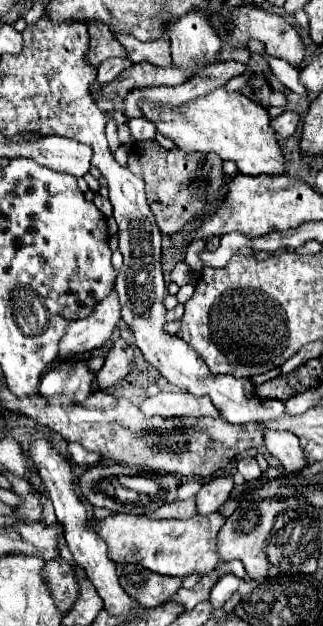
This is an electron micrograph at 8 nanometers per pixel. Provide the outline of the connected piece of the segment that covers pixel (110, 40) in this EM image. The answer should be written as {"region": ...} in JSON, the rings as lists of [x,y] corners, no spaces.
{"region":[[[92,21],[88,24],[88,33],[91,36],[91,44],[87,50],[89,64],[99,66],[103,60],[107,60],[111,56],[125,58],[125,48],[119,44],[119,40],[113,36],[113,32],[107,28],[107,24]]]}

